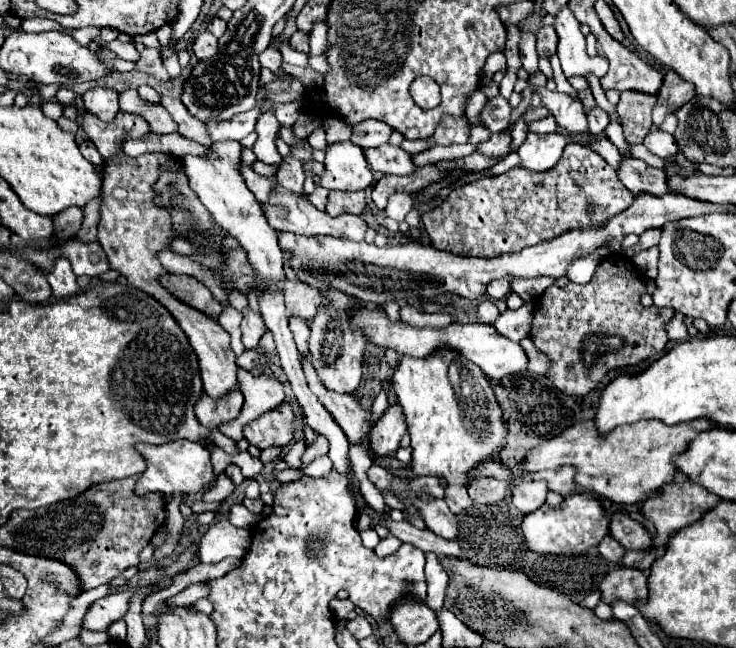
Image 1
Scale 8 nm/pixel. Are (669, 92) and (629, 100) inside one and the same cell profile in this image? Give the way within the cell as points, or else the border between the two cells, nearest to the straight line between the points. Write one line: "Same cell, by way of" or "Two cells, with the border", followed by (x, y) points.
Two cells, with the border (654, 127), (652, 111), (657, 103), (657, 94)

